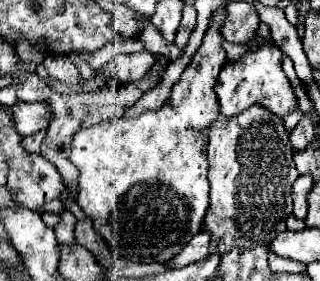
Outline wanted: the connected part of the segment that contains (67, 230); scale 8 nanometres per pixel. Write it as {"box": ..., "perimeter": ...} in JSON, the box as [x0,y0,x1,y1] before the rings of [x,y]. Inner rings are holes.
{"box":[54,211,76,245],"perimeter":[[[62,211],[60,213],[60,223],[54,227],[54,231],[56,231],[56,239],[60,241],[60,243],[64,243],[64,245],[74,245],[76,243],[76,239],[74,239],[74,215],[70,213],[70,211]]]}

